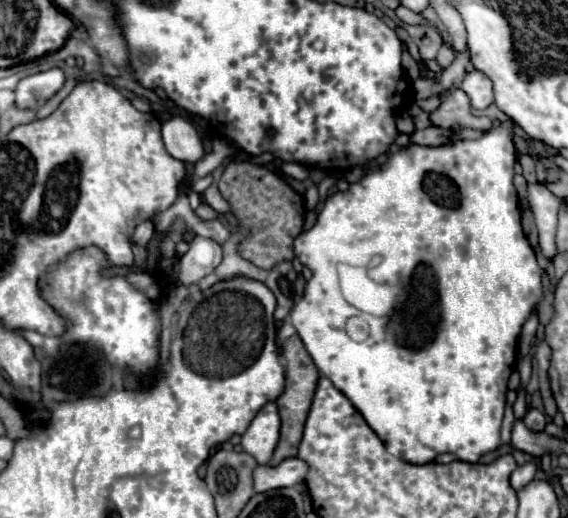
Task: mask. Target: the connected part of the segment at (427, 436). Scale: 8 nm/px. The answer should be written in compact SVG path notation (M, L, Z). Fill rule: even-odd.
M502 123L496 129L486 131L480 139L464 139L464 141L454 141L454 143L446 143L440 147L422 147L422 145L402 147L396 153L390 153L384 165L378 165L378 167L370 169L368 173L364 173L364 177L360 181L352 183L346 191L338 191L338 193L330 195L324 201L322 211L318 213L316 225L308 233L302 233L294 241L294 253L302 261L302 265L306 265L312 271L312 279L306 283L304 295L300 297L300 301L294 303L294 307L290 311L292 325L296 327L302 343L306 345L306 351L314 359L318 371L322 375L326 375L334 383L334 387L338 391L342 391L354 403L354 407L362 413L366 423L382 439L382 443L386 445L386 451L390 455L406 461L406 463L414 463L414 465L432 463L436 459L436 455L440 455L440 453L454 453L462 461L476 463L484 453L496 451L502 445L500 425L502 425L504 407L506 407L506 381L508 381L508 375L512 373L512 367L516 363L518 337L520 337L522 325L528 321L528 317L532 313L538 311L538 305L544 297L544 293L542 293L542 269L540 269L536 255L534 255L534 249L530 247L530 243L524 235L524 229L522 229L518 193L516 193L514 183L512 183L514 163L516 163L516 151L514 151L514 143L512 143L512 127L508 123ZM372 257L380 257L382 261L392 263L390 269L392 269L394 277L392 277L392 281L382 281L382 283L390 283L390 285L404 283L406 287L412 289L412 293L408 293L404 297L404 301L400 303L402 305L400 311L404 309L404 305L412 303L414 311L420 311L420 317L418 317L420 325L410 325L410 329L408 329L402 323L400 311L396 311L394 317L374 317L374 315L362 313L342 297L342 293L338 289L338 269L336 269L338 263L368 265L372 261ZM354 315L366 319L370 325L370 335L362 343L356 343L346 335L346 321Z

